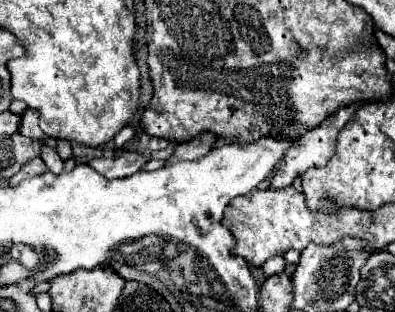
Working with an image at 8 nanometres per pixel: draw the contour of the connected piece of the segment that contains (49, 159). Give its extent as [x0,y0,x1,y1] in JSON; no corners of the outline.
[42,146,64,174]

